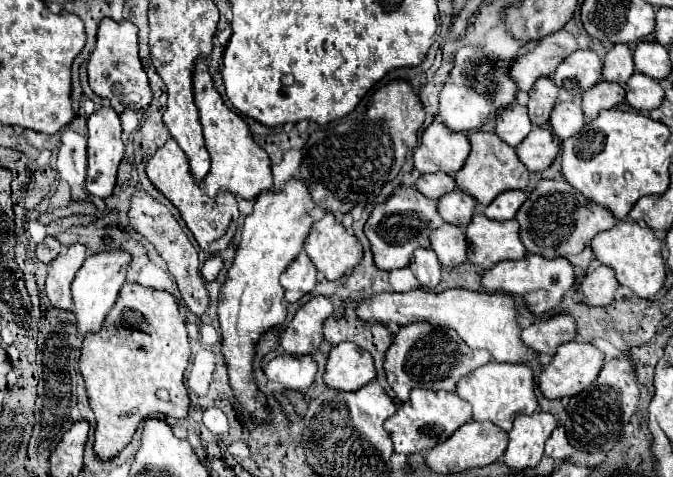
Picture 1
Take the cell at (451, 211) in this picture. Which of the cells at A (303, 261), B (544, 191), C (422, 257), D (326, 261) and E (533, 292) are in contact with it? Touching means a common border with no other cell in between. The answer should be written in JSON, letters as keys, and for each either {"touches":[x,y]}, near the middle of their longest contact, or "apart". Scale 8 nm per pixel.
{"A":"apart","B":"apart","C":"apart","D":"apart","E":"apart"}

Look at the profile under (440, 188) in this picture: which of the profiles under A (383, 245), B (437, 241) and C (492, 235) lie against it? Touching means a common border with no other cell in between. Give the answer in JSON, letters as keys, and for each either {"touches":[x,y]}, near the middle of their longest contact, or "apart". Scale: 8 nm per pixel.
{"A":{"touches":[423,194]},"B":"apart","C":"apart"}

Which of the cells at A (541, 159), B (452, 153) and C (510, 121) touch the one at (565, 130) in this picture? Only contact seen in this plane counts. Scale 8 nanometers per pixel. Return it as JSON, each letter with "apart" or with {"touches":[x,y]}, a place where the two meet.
{"A":{"touches":[553,132]},"B":"apart","C":"apart"}

